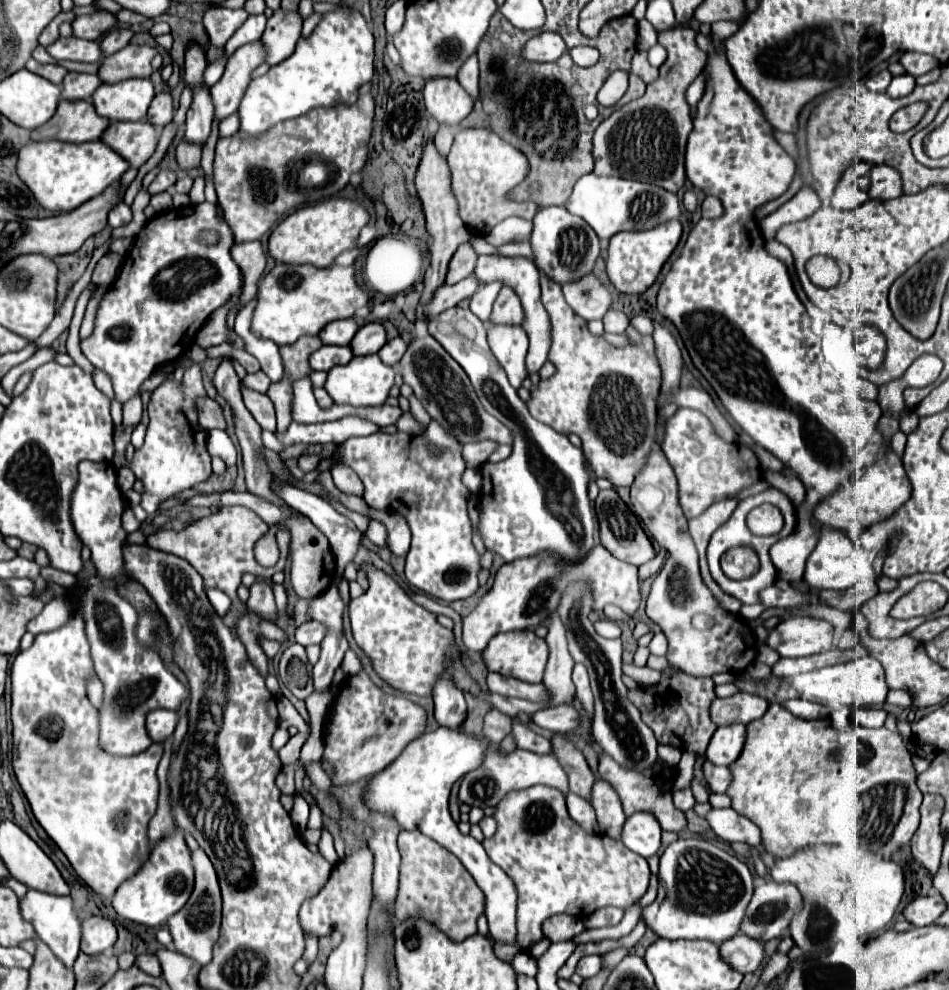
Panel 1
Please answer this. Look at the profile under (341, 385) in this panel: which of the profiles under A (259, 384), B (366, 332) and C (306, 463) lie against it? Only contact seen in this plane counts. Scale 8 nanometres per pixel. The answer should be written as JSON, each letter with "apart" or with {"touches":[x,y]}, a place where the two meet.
{"A":"apart","B":{"touches":[365,355]},"C":"apart"}

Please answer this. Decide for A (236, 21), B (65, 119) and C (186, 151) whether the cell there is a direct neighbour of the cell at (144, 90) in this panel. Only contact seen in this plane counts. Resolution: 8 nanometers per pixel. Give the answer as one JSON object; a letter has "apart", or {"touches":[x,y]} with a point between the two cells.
{"A":"apart","B":{"touches":[97,112]},"C":"apart"}

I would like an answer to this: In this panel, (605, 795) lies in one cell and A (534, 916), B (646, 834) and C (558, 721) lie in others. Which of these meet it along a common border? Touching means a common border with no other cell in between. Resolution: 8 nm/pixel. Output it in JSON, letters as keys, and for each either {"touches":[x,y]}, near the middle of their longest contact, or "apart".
{"A":{"touches":[609,837]},"B":{"touches":[622,830]},"C":"apart"}

